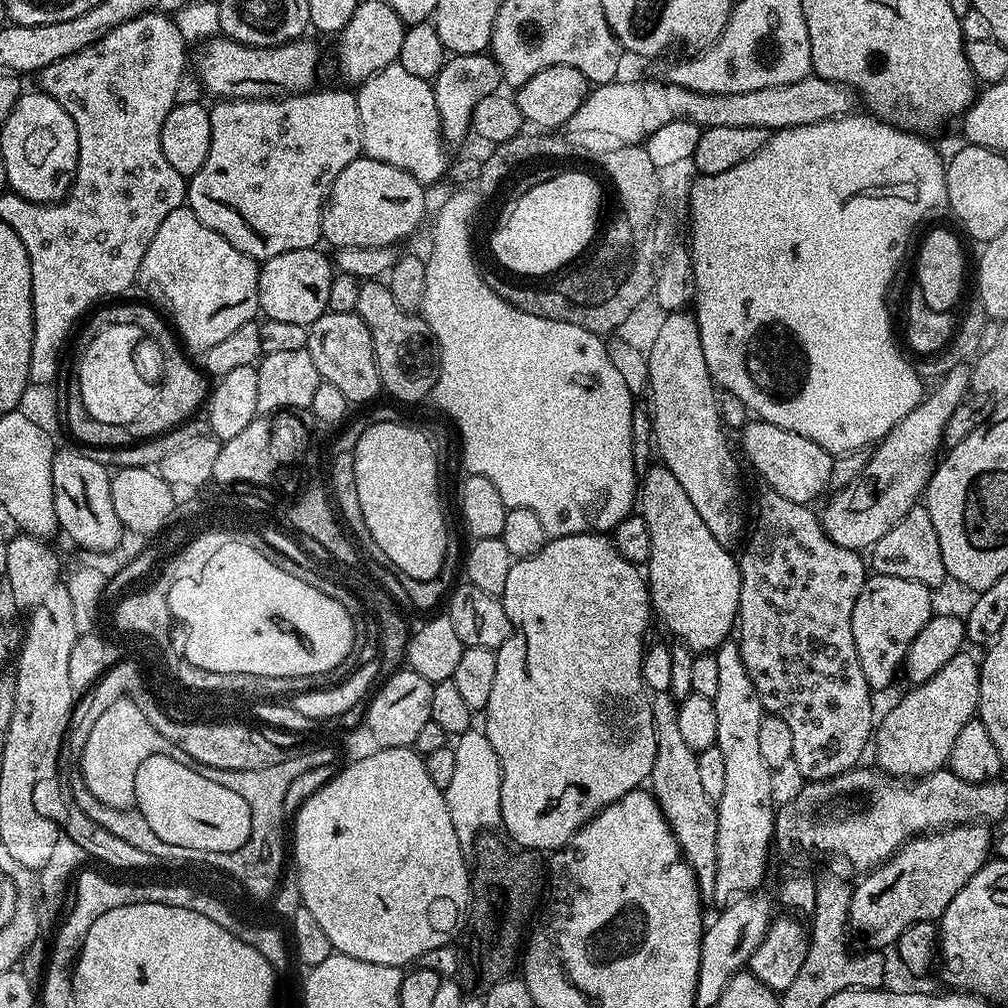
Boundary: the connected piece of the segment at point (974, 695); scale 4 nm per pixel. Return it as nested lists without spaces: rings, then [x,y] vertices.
[[[961,650],[923,684],[909,687],[898,706],[879,721],[874,732],[875,767],[897,778],[915,778],[939,772],[947,765],[954,738],[976,715],[980,706],[980,666],[977,657]]]

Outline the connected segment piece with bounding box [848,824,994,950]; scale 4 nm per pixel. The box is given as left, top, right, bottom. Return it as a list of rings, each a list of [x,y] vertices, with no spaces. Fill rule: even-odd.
[[[961,824],[955,828],[945,828],[938,832],[931,834],[921,834],[908,841],[895,856],[891,856],[889,860],[885,860],[879,868],[872,869],[863,877],[864,880],[859,885],[858,883],[852,890],[852,901],[850,902],[850,914],[848,915],[848,927],[853,937],[861,936],[865,940],[867,947],[872,950],[884,950],[888,947],[895,945],[897,938],[902,934],[902,930],[906,930],[906,926],[910,926],[914,922],[922,922],[923,920],[931,920],[933,922],[939,921],[943,916],[946,906],[950,906],[950,902],[954,898],[954,894],[958,894],[958,890],[962,890],[962,886],[966,886],[966,882],[970,882],[970,878],[974,878],[974,874],[978,874],[978,870],[989,863],[990,849],[994,844],[993,833],[988,833],[989,829],[984,824]]]

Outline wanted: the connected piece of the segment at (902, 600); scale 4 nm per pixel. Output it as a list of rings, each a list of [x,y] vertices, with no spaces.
[[[872,574],[865,579],[862,594],[858,594],[858,602],[854,602],[852,633],[858,662],[862,662],[862,674],[866,674],[869,688],[879,690],[893,683],[892,675],[899,668],[901,671],[912,640],[918,638],[922,626],[934,615],[932,596],[933,589],[922,586],[922,582],[910,582],[910,578]]]

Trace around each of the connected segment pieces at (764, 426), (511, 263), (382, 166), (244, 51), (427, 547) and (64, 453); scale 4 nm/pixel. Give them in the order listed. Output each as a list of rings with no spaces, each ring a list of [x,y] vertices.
[[[764,418],[749,419],[739,430],[738,437],[753,470],[768,483],[765,485],[771,491],[782,494],[782,498],[790,498],[790,502],[795,504],[811,505],[812,500],[823,494],[824,487],[827,489],[831,485],[834,456],[818,446],[818,442],[810,442],[810,438],[802,438],[802,434],[782,430],[782,426],[769,424]]]
[[[560,172],[549,180],[538,181],[533,188],[526,189],[513,202],[512,209],[504,216],[504,221],[492,232],[492,252],[502,267],[509,268],[520,276],[548,276],[559,268],[567,269],[575,256],[583,257],[589,251],[597,235],[596,219],[599,216],[600,188],[596,185],[595,178],[584,172]]]
[[[361,154],[334,182],[324,205],[324,221],[320,227],[323,239],[332,243],[333,249],[346,246],[386,246],[399,245],[399,240],[412,236],[420,228],[424,220],[424,211],[428,208],[428,200],[424,197],[425,185],[420,184],[409,172],[398,166],[390,166],[386,162],[371,160]]]
[[[213,38],[203,45],[198,79],[212,98],[262,100],[307,92],[317,83],[316,48],[308,38],[292,40],[273,48],[251,48],[227,38]]]
[[[380,420],[377,424],[369,423],[358,446],[354,450],[354,482],[358,486],[358,502],[362,506],[362,518],[370,538],[378,542],[382,554],[386,554],[388,564],[396,567],[399,575],[436,576],[438,554],[444,553],[444,531],[449,525],[438,526],[436,492],[442,488],[440,472],[430,466],[430,456],[434,446],[424,432],[411,428],[408,424],[399,424],[396,420]]]
[[[71,446],[72,448],[64,448],[55,453],[52,457],[52,477],[54,478],[54,510],[56,511],[56,523],[61,533],[65,532],[70,539],[76,544],[89,544],[96,552],[108,552],[111,548],[116,548],[120,544],[120,532],[122,533],[122,525],[118,514],[114,514],[114,502],[110,502],[110,482],[112,477],[109,469],[103,468],[98,462],[94,462],[94,458],[88,456],[87,451],[81,450],[79,447]]]

